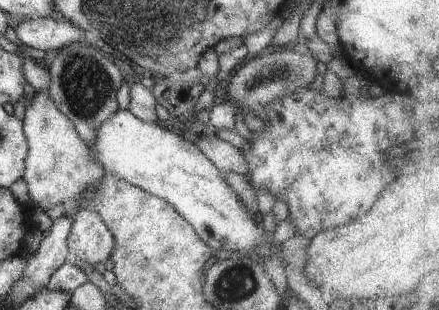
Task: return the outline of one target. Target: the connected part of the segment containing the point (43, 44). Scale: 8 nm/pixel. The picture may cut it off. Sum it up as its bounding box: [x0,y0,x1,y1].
[15,17,92,52]

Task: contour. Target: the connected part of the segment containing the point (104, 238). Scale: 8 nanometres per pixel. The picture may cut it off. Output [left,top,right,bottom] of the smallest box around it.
[67,208,115,264]

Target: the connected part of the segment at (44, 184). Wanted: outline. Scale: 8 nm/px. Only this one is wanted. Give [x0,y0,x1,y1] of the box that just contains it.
[22,90,106,213]

